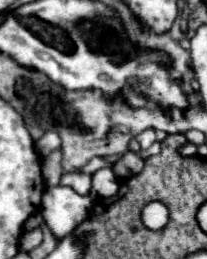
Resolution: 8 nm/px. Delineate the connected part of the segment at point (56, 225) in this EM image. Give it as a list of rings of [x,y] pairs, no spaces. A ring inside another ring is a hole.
[[[52,186],[44,192],[42,198],[42,217],[56,238],[62,238],[76,230],[82,224],[94,206],[90,194],[80,196],[68,186]]]

